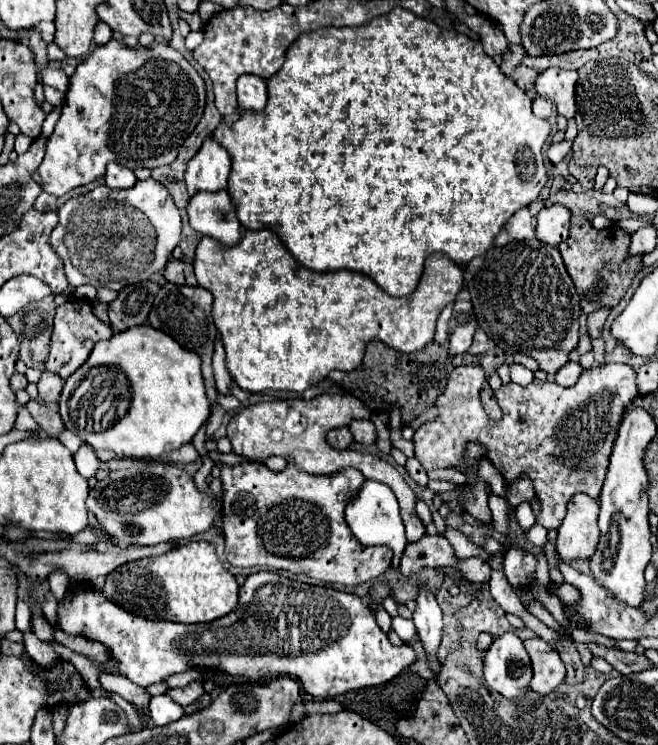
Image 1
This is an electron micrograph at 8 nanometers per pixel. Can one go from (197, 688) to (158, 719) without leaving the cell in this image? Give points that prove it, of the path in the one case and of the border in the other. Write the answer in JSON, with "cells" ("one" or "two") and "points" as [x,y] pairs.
{"cells":"two","points":[[166,694],[169,695],[171,699],[174,699],[177,703],[179,703],[179,705],[182,705],[184,708]]}

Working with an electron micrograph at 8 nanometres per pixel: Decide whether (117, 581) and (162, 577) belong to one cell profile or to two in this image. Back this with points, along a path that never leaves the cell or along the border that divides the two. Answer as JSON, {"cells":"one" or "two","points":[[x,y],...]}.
{"cells":"one","points":[[139,583]]}

